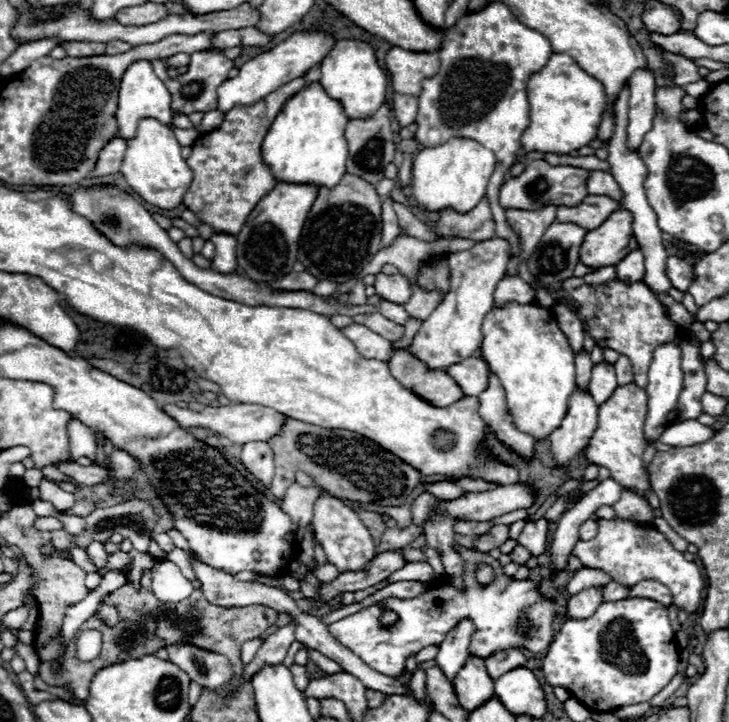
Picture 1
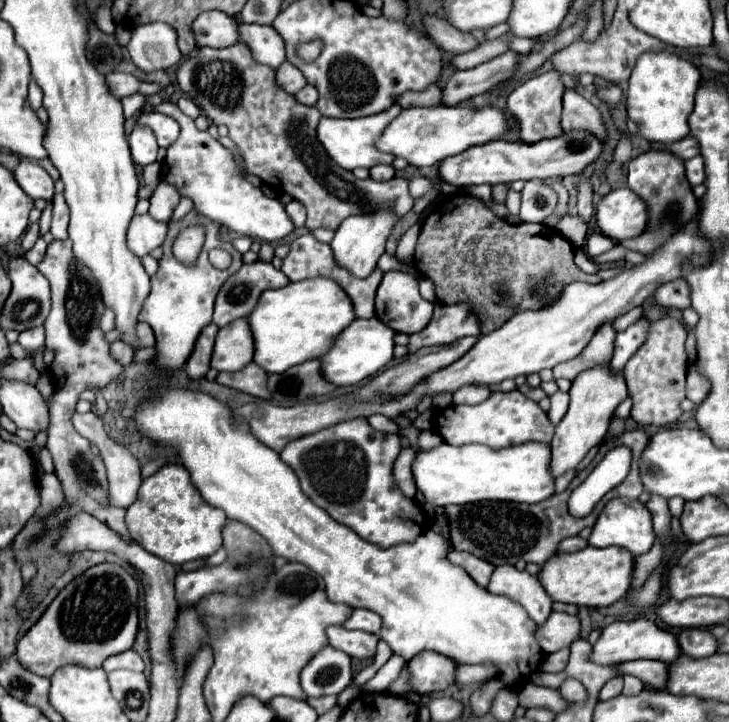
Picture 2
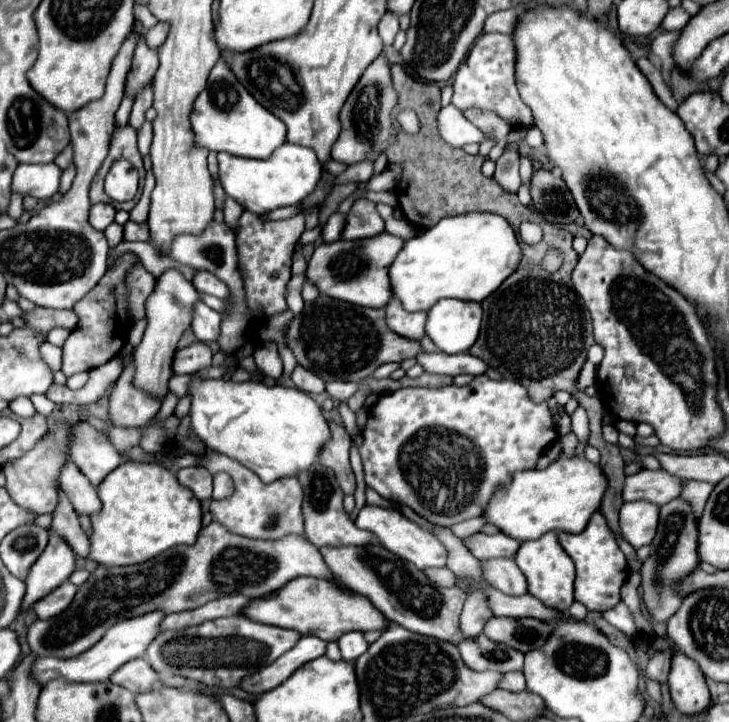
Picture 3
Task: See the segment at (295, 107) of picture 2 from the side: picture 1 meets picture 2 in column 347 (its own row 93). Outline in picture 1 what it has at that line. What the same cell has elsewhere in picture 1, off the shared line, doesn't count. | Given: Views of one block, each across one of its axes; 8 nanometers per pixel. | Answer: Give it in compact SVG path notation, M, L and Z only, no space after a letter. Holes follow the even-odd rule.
M194 52L188 72L180 74L178 78L164 76L164 84L172 96L172 110L182 114L192 112L210 112L218 108L218 88L228 80L228 72L234 68L234 62L228 60L220 52Z

